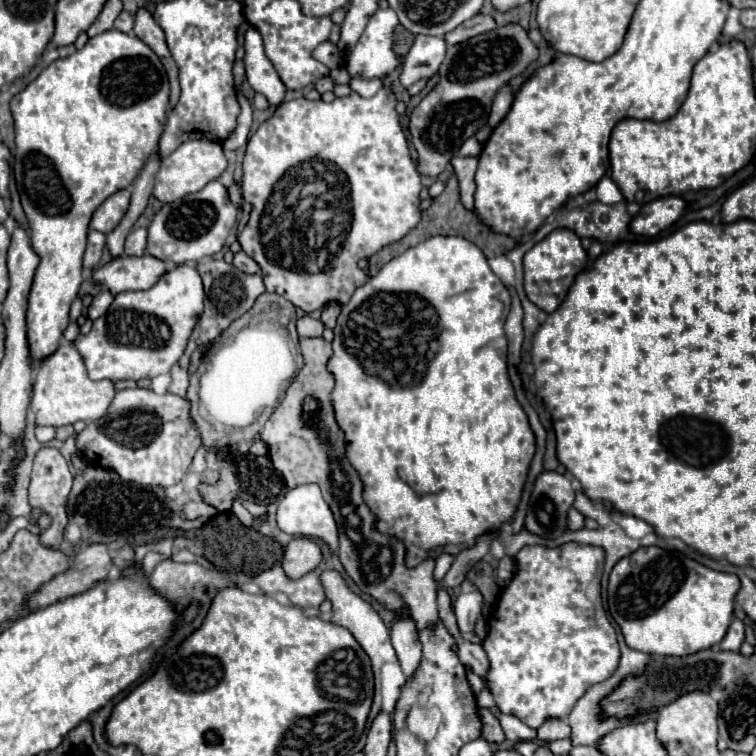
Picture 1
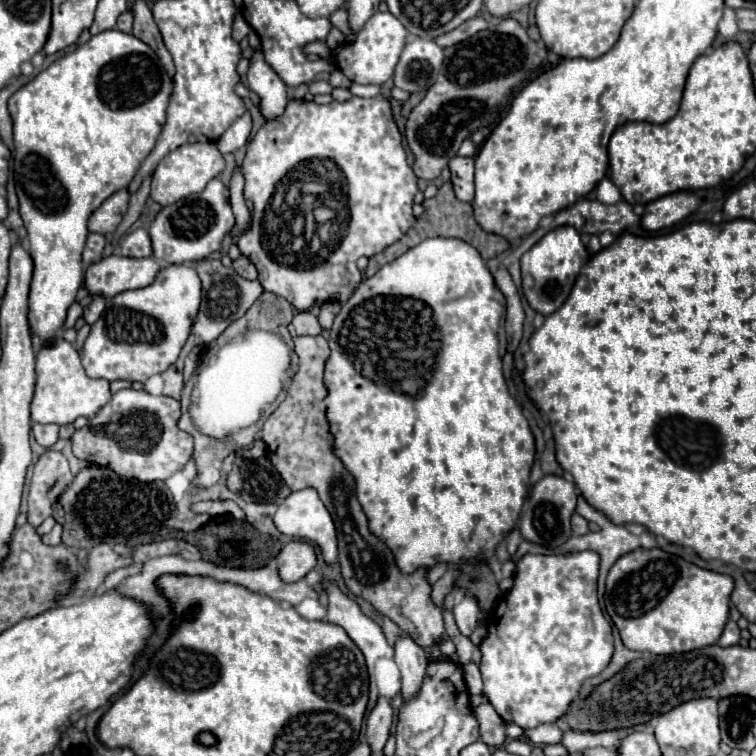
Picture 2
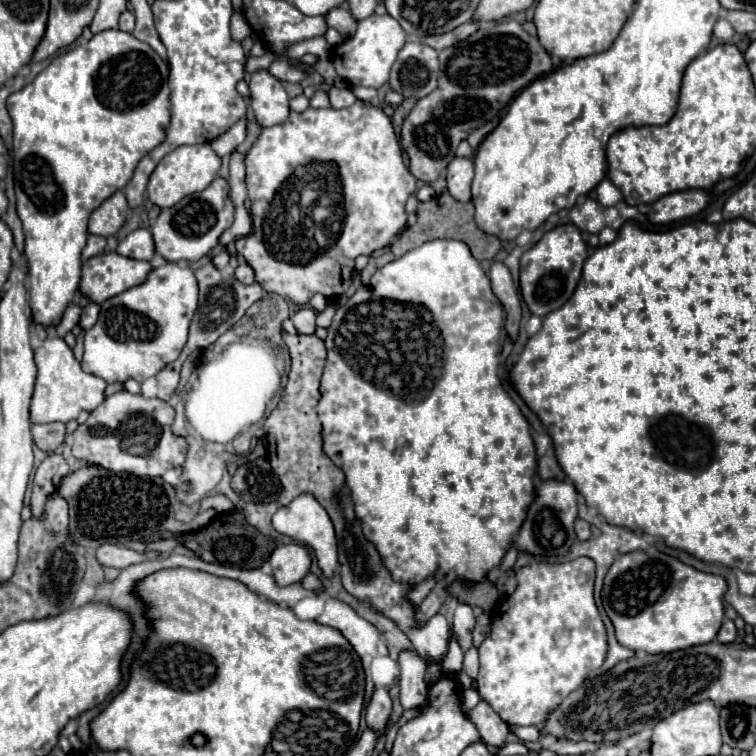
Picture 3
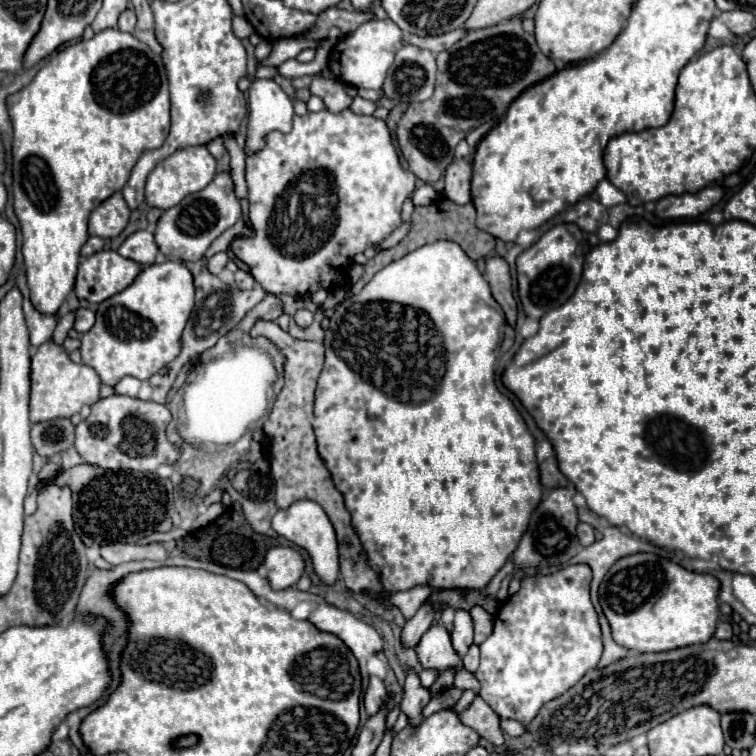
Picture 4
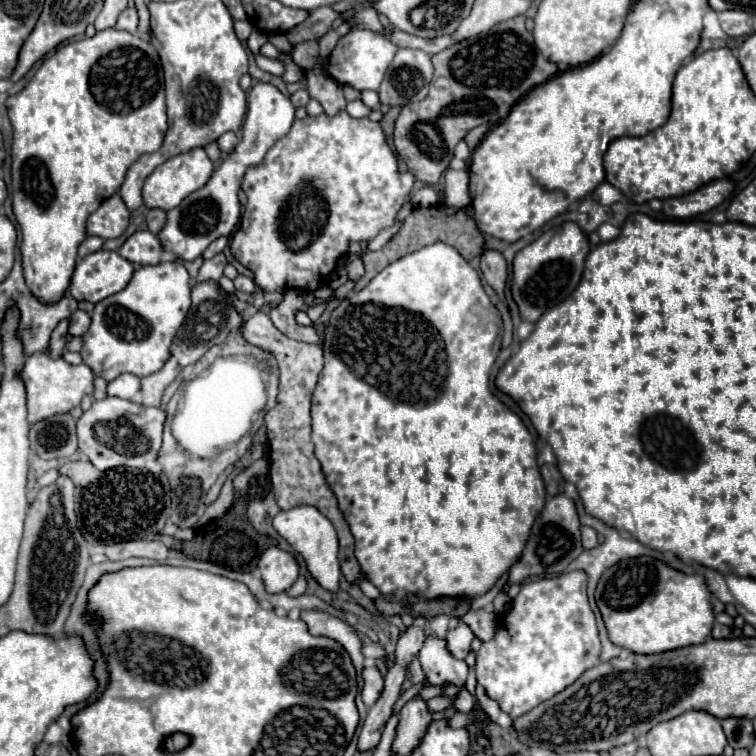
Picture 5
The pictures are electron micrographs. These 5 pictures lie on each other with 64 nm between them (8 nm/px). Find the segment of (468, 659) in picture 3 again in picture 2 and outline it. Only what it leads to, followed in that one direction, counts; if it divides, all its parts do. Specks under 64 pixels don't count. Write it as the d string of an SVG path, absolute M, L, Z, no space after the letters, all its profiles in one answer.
M476 662L462 664L462 670L464 670L464 680L466 680L466 686L468 686L468 692L480 694L482 692L482 678L480 678L478 664Z

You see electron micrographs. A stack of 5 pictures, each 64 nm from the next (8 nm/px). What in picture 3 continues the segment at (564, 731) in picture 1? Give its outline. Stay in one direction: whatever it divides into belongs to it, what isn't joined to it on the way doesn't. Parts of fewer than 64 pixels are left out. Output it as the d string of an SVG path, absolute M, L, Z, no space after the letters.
M508 726L508 730L518 736L522 742L536 742L538 740L538 728L536 726Z

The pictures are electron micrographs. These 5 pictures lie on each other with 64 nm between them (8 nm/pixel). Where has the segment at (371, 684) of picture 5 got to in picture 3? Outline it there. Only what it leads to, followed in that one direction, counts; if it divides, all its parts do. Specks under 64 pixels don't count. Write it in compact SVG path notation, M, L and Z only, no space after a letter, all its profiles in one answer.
M382 686L374 688L374 694L366 706L366 724L370 728L374 728L378 734L382 734L388 718L390 718L390 710L392 710L392 702L388 692Z

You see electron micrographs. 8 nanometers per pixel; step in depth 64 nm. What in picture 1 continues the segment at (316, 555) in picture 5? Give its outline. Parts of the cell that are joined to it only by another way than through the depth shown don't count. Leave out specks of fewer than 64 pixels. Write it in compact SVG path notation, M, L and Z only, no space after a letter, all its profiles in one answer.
M304 484L298 488L292 488L284 500L278 504L276 512L278 528L290 536L306 536L306 538L320 538L324 544L328 544L330 552L338 550L338 530L332 516L332 510L324 502L320 488L316 484Z

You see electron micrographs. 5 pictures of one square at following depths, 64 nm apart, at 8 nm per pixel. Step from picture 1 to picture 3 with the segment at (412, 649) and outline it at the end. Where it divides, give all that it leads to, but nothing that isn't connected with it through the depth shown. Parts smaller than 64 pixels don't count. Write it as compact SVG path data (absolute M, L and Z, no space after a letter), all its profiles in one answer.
M400 652L398 664L402 708L416 710L428 702L428 686L424 682L426 662L416 652Z

